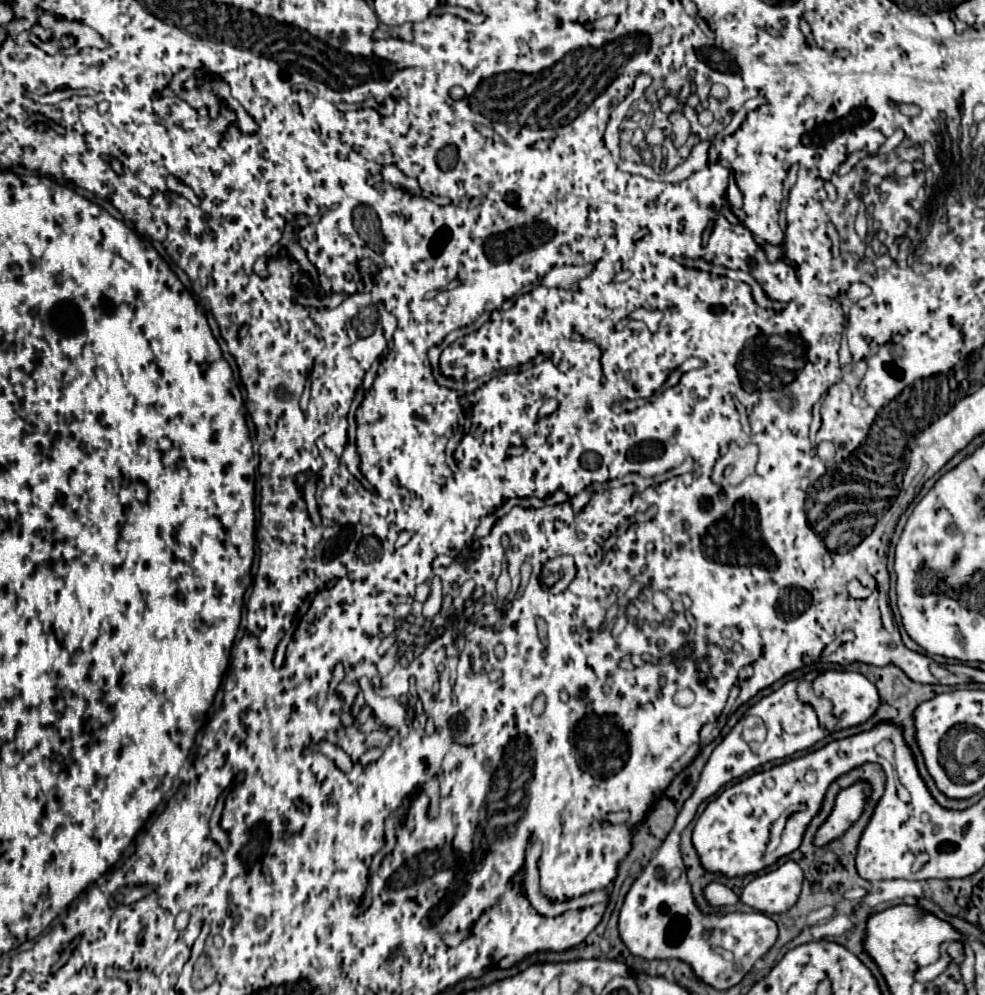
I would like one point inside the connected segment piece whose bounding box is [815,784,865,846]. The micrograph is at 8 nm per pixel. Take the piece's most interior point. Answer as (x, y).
(850, 802)

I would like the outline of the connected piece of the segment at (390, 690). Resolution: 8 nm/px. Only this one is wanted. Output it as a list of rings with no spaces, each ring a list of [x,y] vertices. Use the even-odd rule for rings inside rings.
[[[396,663],[393,670],[383,680],[383,690],[390,696],[399,699],[402,695],[409,693],[410,677],[408,668],[403,668]]]

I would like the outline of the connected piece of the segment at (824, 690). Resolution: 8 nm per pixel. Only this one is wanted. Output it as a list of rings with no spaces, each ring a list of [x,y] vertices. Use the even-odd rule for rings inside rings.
[[[827,670],[815,678],[813,690],[817,696],[833,700],[843,730],[867,722],[881,706],[877,686],[859,672]]]

